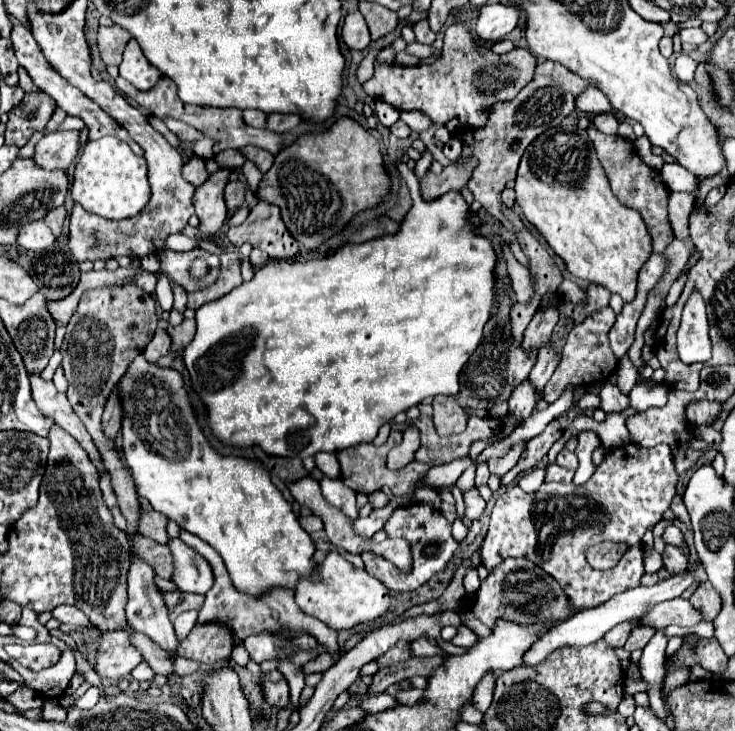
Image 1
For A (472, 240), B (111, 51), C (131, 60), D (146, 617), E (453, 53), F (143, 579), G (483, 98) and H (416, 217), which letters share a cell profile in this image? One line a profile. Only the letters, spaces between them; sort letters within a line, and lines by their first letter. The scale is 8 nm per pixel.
A H
B
C
D F
E G

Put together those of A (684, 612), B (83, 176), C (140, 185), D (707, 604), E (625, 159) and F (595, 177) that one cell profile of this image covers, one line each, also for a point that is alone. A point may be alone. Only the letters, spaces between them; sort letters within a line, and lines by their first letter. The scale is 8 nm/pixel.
A
B C
D
E
F

